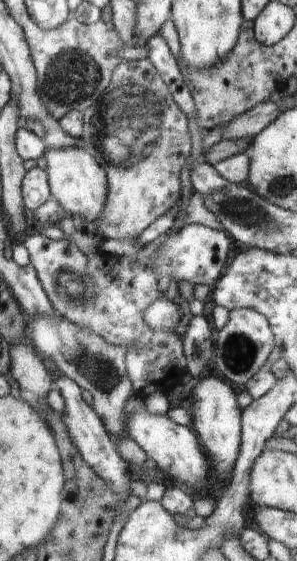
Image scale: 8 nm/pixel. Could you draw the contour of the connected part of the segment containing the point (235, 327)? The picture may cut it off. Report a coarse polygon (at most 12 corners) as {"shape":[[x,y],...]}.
{"shape":[[253,308],[229,312],[213,365],[246,385],[276,345]]}

